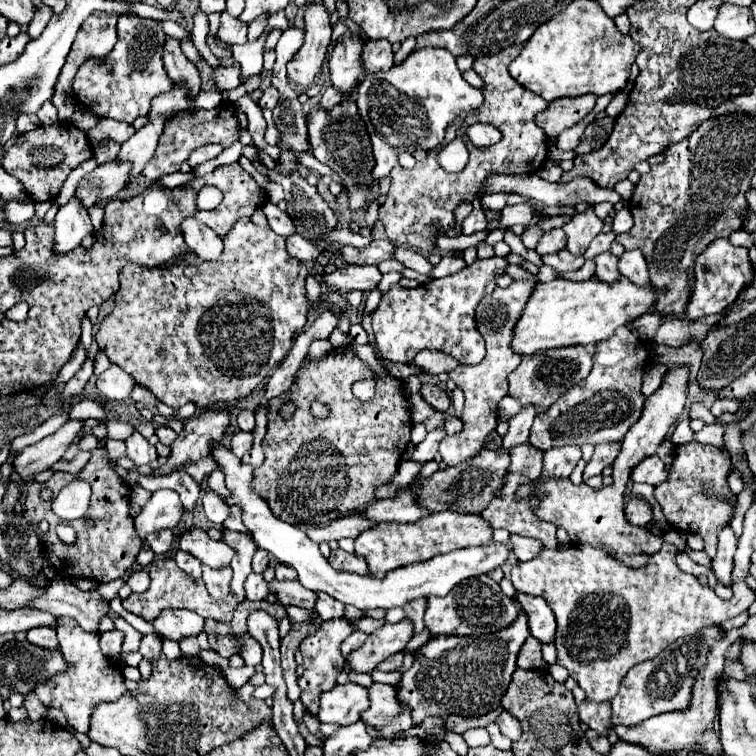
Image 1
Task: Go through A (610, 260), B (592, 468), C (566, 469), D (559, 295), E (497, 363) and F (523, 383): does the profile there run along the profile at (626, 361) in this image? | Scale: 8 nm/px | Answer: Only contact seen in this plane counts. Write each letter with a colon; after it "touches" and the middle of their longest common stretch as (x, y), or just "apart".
A: apart
B: touches (607, 442)
C: touches (561, 446)
D: touches (612, 335)
E: apart
F: touches (575, 384)

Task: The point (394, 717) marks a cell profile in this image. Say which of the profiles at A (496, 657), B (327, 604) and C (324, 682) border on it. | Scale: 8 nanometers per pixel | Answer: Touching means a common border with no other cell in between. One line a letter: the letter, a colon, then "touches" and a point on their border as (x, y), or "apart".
A: touches (403, 706)
B: apart
C: apart

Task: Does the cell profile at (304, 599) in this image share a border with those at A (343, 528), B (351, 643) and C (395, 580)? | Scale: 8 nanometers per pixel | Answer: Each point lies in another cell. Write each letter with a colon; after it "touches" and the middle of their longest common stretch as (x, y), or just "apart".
A: apart
B: apart
C: touches (306, 587)

